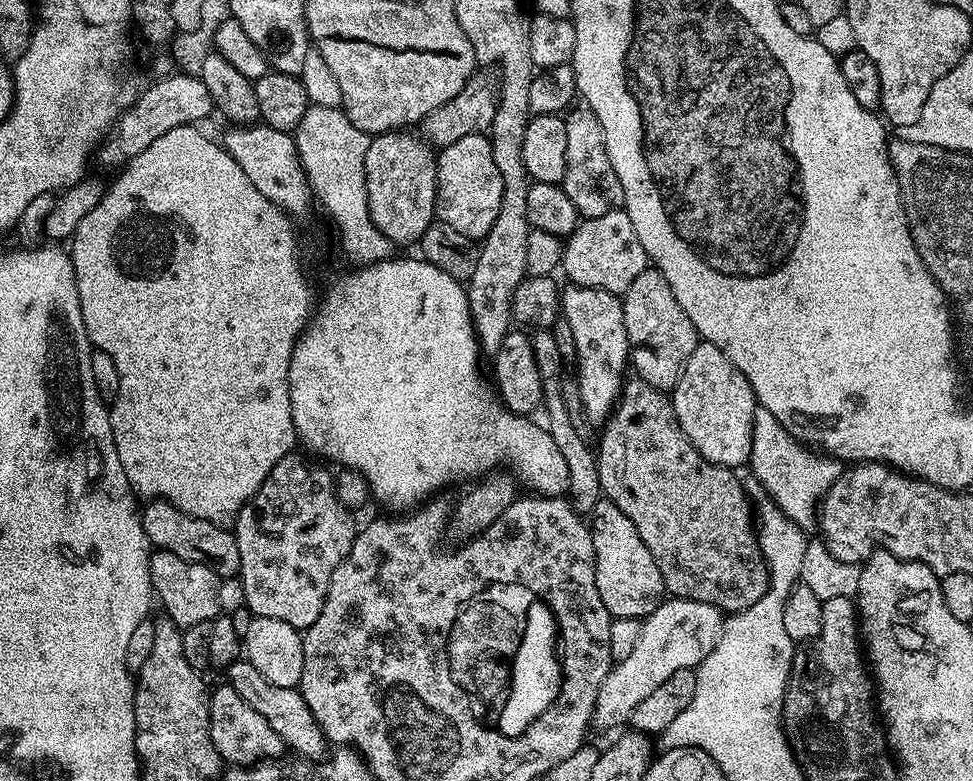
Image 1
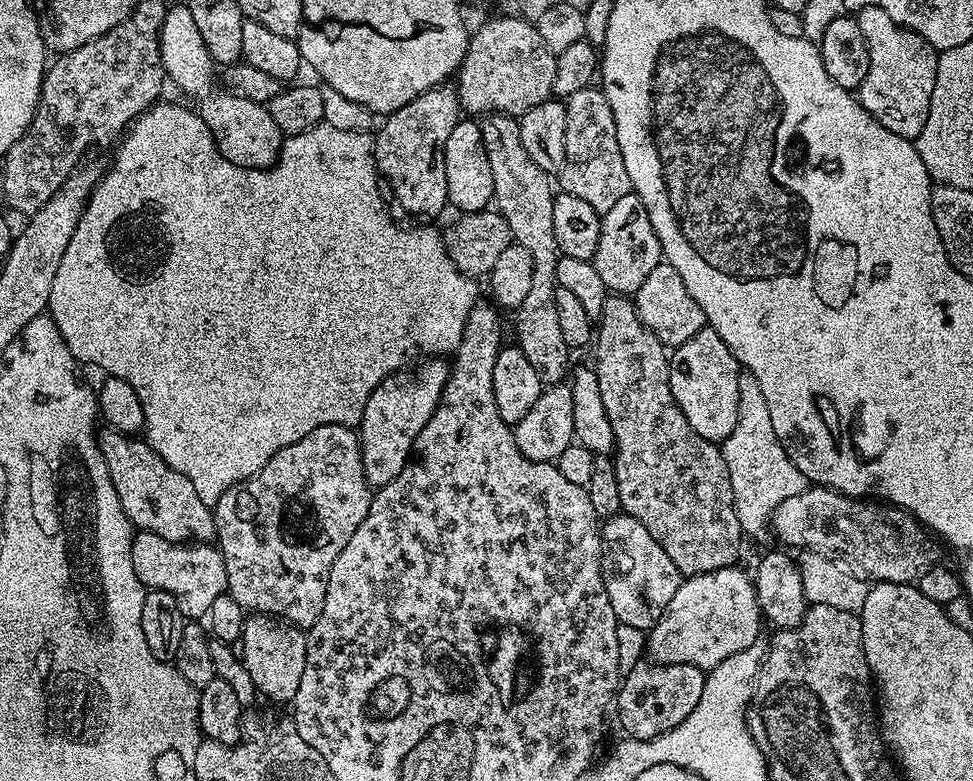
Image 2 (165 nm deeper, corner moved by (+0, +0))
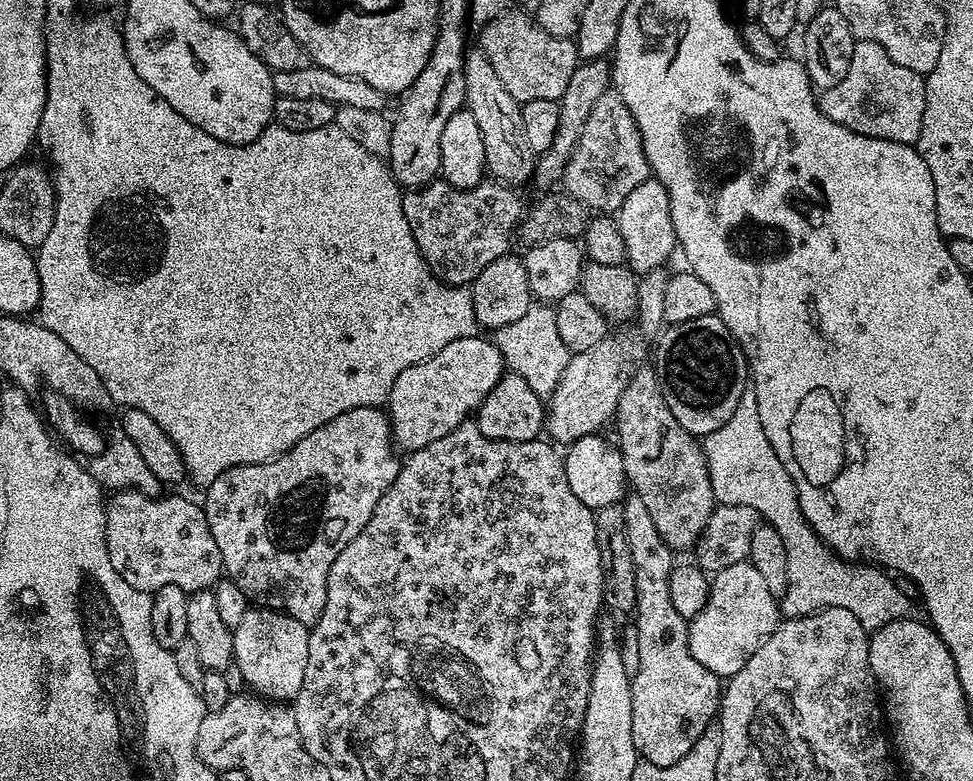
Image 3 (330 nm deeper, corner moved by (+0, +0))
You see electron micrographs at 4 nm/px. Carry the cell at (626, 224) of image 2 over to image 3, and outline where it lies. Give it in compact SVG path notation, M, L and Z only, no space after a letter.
M655 178L642 182L622 202L620 211L615 217L621 230L622 241L625 242L625 261L629 268L637 274L654 272L665 267L664 263L677 251L674 222L670 218L670 198L666 186Z

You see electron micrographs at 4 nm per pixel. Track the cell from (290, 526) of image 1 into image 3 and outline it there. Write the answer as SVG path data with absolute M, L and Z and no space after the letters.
M383 407L378 408L355 408L346 410L346 414L338 414L338 418L330 418L326 426L318 426L306 438L302 438L289 452L283 452L281 456L276 456L272 460L267 460L261 464L239 464L214 478L214 482L207 485L208 492L202 499L204 517L210 526L210 534L214 534L214 542L218 542L218 554L223 571L227 579L238 582L238 587L242 589L242 594L253 604L262 608L273 608L275 612L284 612L287 616L293 616L298 622L309 626L316 623L326 606L326 586L328 585L328 575L330 566L334 566L334 558L358 538L358 534L370 522L370 514L374 514L374 506L390 490L394 478L398 478L402 460L394 447L392 439L392 424L388 421L388 413Z

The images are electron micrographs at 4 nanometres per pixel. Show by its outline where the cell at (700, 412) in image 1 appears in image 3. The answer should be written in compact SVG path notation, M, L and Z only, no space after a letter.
M713 314L665 327L658 338L660 341L656 344L654 361L656 376L660 379L666 406L670 406L670 414L678 418L678 426L697 438L708 436L718 430L718 426L726 426L726 422L730 422L730 414L734 414L742 394L750 386L750 373L740 343L733 338L730 330L726 330L720 317Z

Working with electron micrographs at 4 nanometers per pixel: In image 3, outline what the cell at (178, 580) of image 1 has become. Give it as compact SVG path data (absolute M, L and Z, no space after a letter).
M116 490L107 497L106 546L110 562L130 586L155 594L162 586L178 586L189 594L211 589L221 579L218 542L210 534L203 507L184 496L147 496Z

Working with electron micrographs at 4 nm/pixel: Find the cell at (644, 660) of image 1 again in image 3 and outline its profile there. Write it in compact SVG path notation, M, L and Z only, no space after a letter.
M750 562L726 566L726 570L711 577L712 589L706 606L692 620L688 621L688 645L690 654L706 666L715 676L727 678L738 674L746 662L770 638L776 625L782 619L778 598L770 594L762 574L754 570Z

